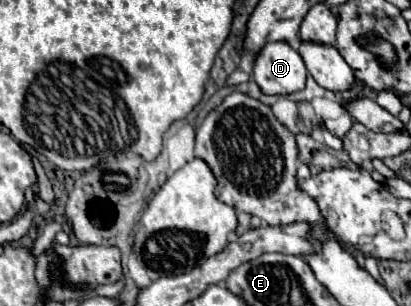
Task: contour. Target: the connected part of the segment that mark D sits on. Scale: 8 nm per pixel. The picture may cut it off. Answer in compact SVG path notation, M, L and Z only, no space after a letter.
M267 42L253 68L253 80L263 94L291 94L303 90L307 68L287 42Z

